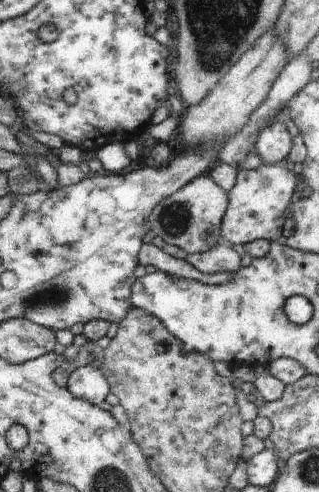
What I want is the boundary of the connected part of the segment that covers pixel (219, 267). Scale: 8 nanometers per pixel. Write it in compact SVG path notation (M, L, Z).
M216 245L203 253L188 253L185 261L205 275L235 273L242 268L241 255L232 246Z

